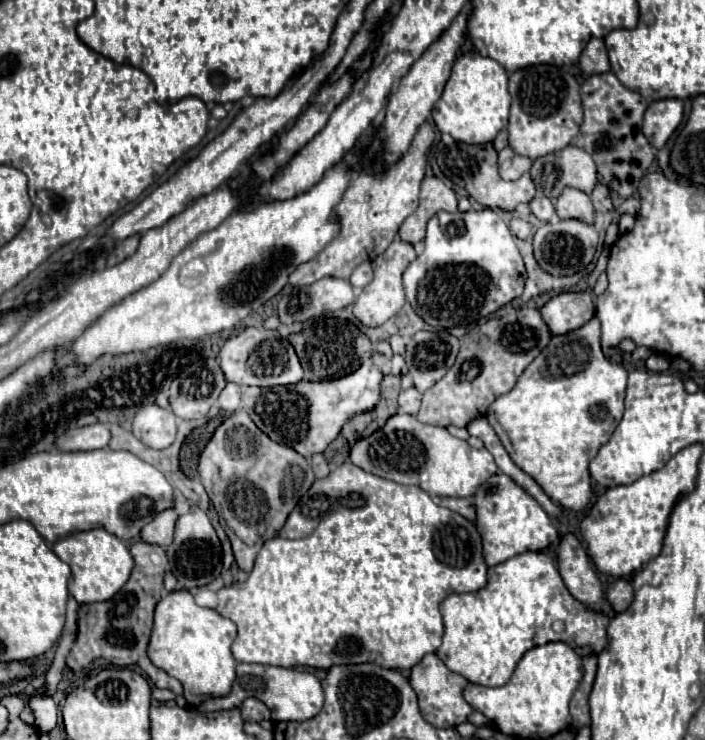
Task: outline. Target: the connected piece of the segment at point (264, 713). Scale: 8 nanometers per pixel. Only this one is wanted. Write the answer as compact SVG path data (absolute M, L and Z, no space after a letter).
M247 697L241 705L241 717L243 717L243 721L253 721L253 723L269 721L269 709L259 699Z

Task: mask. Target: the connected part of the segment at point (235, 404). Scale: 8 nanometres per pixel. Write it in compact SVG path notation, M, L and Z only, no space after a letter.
M227 383L227 387L223 389L223 393L221 393L221 397L219 397L219 407L223 409L223 411L229 411L229 413L233 413L235 409L239 409L239 401L241 401L241 391L239 391L239 385L235 385L235 383Z

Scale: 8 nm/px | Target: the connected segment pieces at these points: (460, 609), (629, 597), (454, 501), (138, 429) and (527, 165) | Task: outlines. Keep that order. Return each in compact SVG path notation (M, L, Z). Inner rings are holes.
M527 551L489 567L487 585L483 589L473 593L451 593L441 601L439 609L445 633L437 657L453 673L483 687L505 685L523 653L535 645L563 641L581 657L589 653L597 655L607 645L609 617L601 611L589 611L587 605L567 591L555 559L547 553ZM555 621L563 621L563 633L553 631L551 625Z
M617 579L617 581L613 581L609 587L607 587L607 601L609 601L609 605L613 607L613 611L617 611L617 613L621 613L621 611L625 611L629 605L631 605L631 601L633 601L633 587L631 587L631 583L629 581L625 581L625 579Z
M441 497L439 505L449 507L451 511L463 515L469 521L475 521L475 507L473 507L473 499L471 497Z
M157 403L145 405L133 419L133 435L153 449L165 449L173 443L177 433L177 417L171 409L163 409Z
M505 147L503 151L499 151L499 173L503 179L513 181L519 179L523 173L527 173L531 169L531 159L517 155L511 147Z

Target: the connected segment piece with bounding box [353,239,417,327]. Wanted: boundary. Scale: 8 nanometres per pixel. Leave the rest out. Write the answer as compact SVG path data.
M395 239L387 251L383 255L379 255L375 261L373 261L373 271L375 271L375 277L373 281L361 291L361 295L357 297L357 301L353 303L353 315L367 327L377 327L377 325L383 325L387 319L395 317L403 303L405 303L405 289L403 289L403 283L401 283L401 275L403 271L407 269L407 265L415 259L415 249L411 243L405 243L401 239Z

